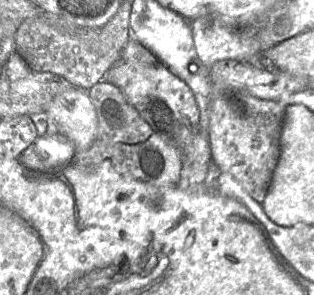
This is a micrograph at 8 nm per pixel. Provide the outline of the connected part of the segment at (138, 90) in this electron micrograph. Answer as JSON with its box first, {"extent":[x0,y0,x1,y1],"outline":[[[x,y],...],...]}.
{"extent":[103,39,201,151],"outline":[[[128,39],[120,58],[103,80],[118,87],[151,128],[181,151],[201,130],[199,108],[192,90],[137,40]]]}

